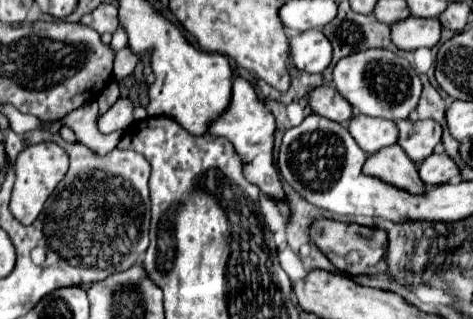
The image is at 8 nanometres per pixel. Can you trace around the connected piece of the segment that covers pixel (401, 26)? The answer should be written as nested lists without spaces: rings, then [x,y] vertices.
[[[409,17],[397,21],[391,27],[393,43],[403,51],[415,51],[419,47],[435,47],[441,39],[441,23],[437,19]]]

